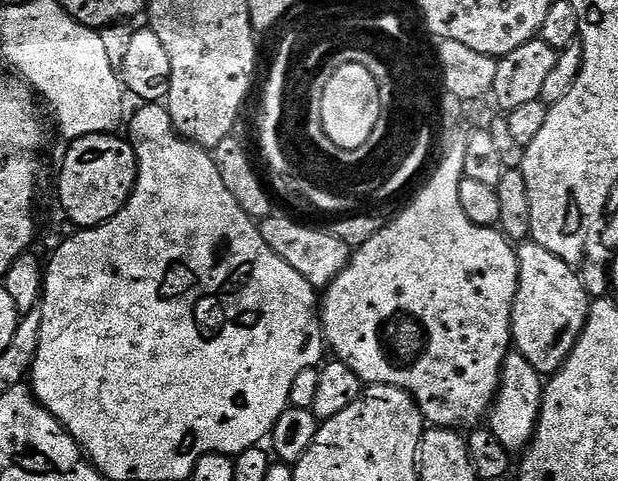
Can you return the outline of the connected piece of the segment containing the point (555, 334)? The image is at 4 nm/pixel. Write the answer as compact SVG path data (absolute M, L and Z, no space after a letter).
M525 241L517 247L517 262L520 263L519 285L517 286L517 296L513 306L513 341L512 346L516 354L527 357L531 365L542 377L552 377L556 375L565 362L569 359L569 354L575 349L579 337L585 328L585 322L589 319L589 308L591 298L589 291L581 284L581 279L576 270L564 263L555 253L543 249L543 245L532 241Z

